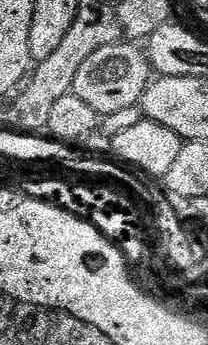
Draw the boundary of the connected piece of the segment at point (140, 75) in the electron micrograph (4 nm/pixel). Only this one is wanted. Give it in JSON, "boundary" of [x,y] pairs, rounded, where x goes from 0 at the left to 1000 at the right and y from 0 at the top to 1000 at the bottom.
{"boundary":[[[654,122],[490,133],[399,180],[361,217],[341,270],[442,310],[486,339],[668,304],[736,229],[740,206],[697,142]]]}

